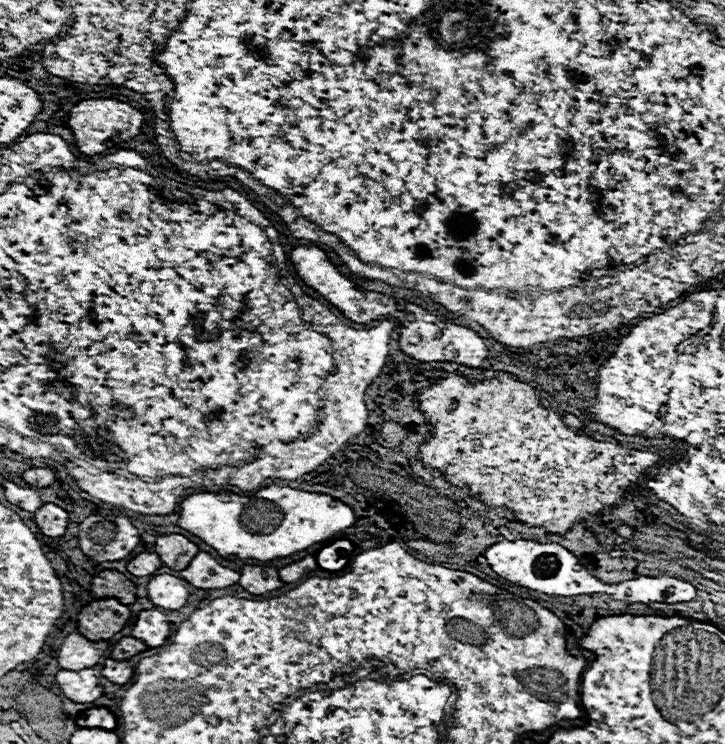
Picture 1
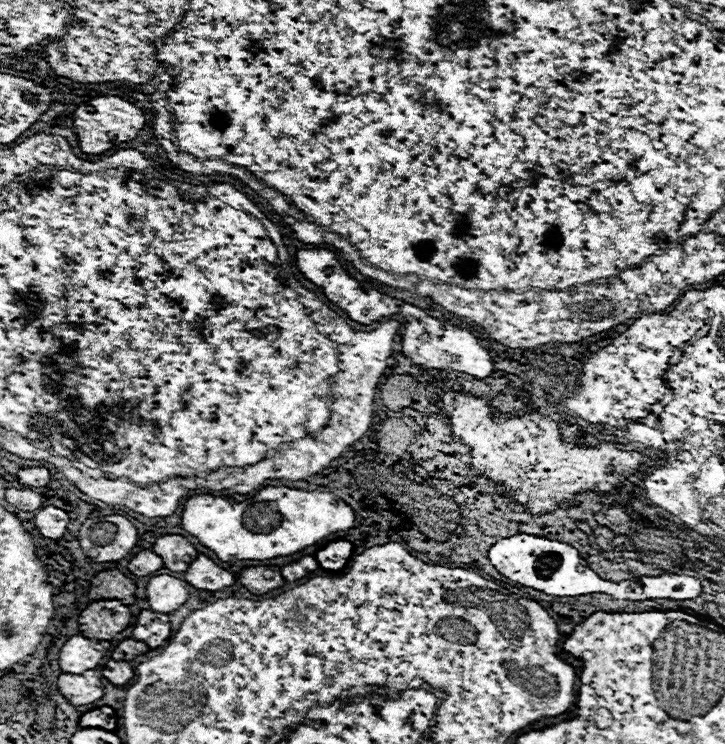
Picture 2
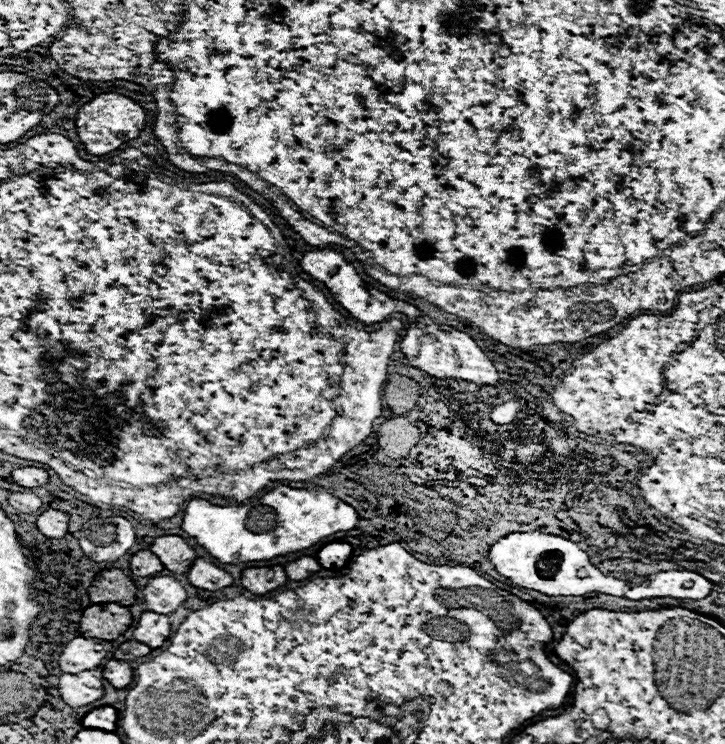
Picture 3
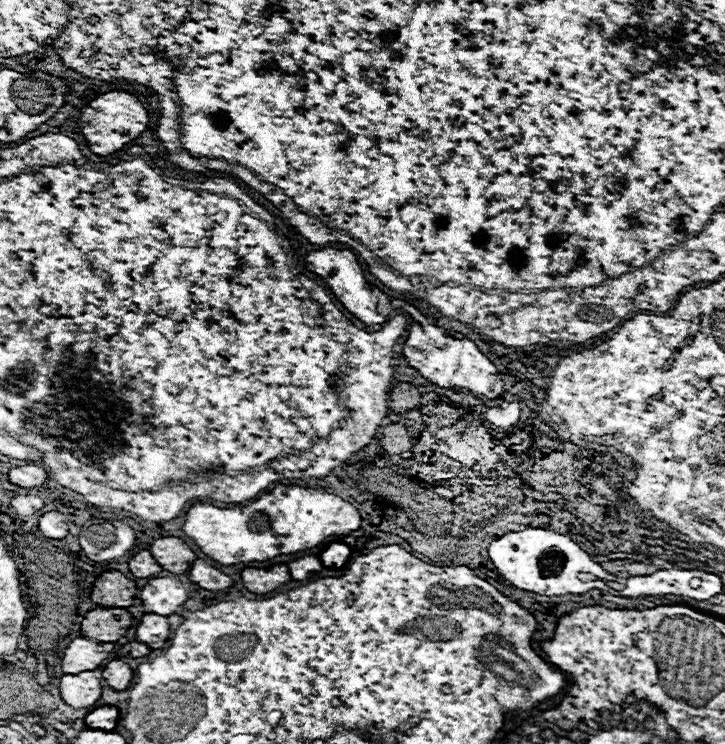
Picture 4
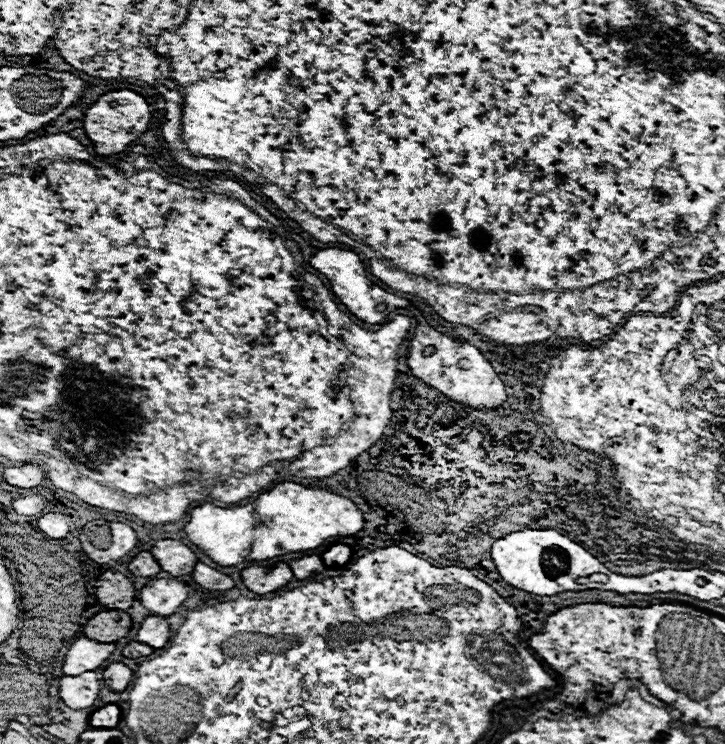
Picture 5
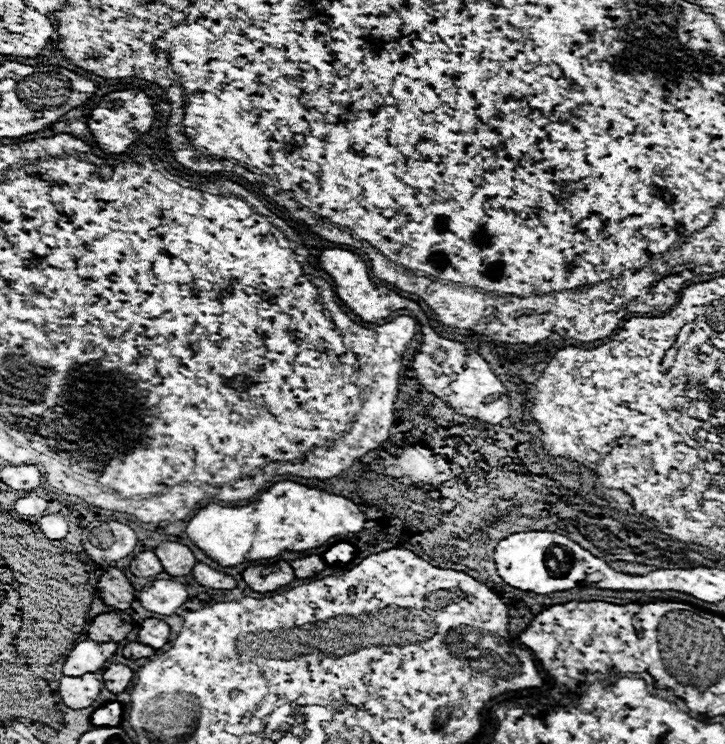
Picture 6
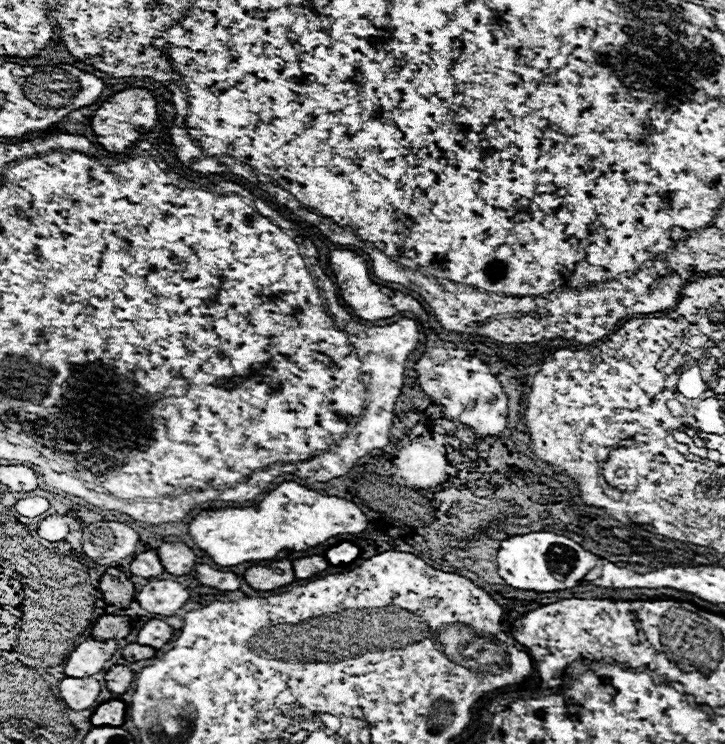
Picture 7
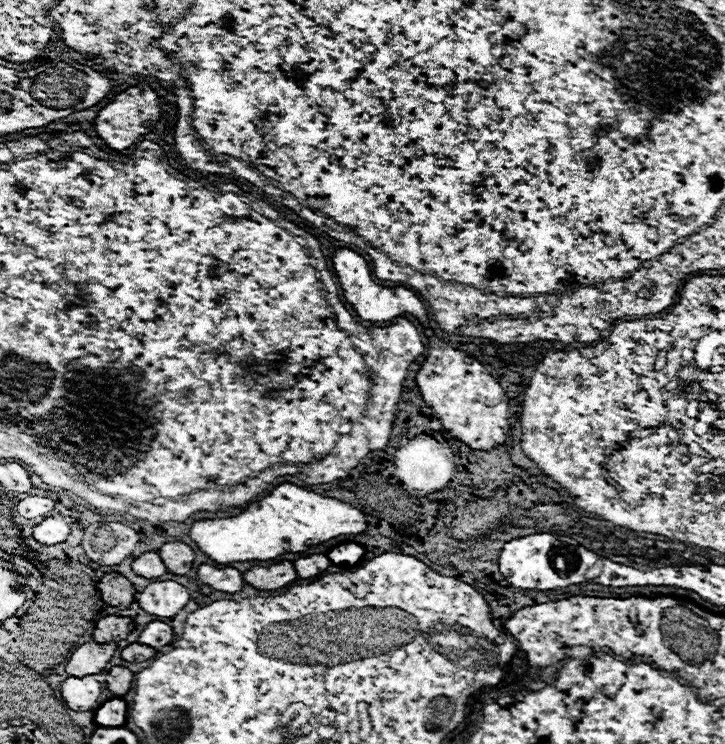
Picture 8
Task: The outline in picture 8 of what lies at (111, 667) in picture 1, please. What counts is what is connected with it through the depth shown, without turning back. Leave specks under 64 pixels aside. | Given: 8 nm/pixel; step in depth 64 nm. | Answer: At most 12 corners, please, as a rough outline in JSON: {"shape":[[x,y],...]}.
{"shape":[[114,666],[106,674],[106,686],[116,696],[130,690],[134,672]]}

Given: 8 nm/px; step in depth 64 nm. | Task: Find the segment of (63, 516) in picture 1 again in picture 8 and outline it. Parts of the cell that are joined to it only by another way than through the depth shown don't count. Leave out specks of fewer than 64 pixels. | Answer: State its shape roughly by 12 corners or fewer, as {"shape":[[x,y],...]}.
{"shape":[[48,516],[32,530],[44,546],[60,544],[70,536],[62,516]]}

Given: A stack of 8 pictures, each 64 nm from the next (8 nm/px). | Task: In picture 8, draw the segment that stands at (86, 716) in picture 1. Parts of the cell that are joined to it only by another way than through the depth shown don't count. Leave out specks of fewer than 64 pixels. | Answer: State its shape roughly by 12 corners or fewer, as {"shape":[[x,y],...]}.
{"shape":[[108,700],[94,712],[96,726],[124,726],[128,704]]}

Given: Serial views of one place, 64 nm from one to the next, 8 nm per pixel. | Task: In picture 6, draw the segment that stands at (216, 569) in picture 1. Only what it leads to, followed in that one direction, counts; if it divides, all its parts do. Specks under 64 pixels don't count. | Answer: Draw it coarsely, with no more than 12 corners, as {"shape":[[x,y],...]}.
{"shape":[[196,564],[192,576],[200,586],[234,590],[236,580],[206,564]]}

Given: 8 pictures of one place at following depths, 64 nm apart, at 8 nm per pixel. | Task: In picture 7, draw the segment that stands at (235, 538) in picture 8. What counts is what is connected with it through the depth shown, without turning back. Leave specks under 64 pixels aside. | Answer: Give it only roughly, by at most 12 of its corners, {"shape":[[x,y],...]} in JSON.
{"shape":[[282,482],[250,508],[198,514],[190,538],[220,566],[366,530],[336,496]]}

